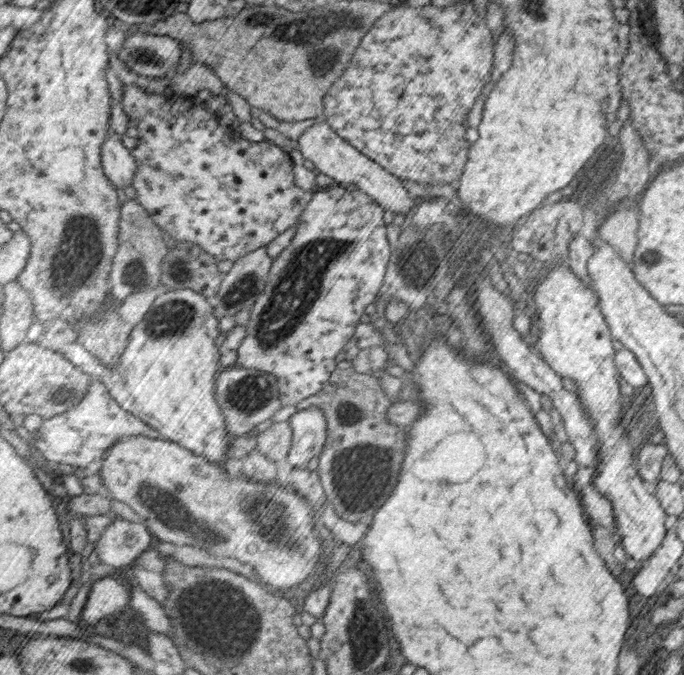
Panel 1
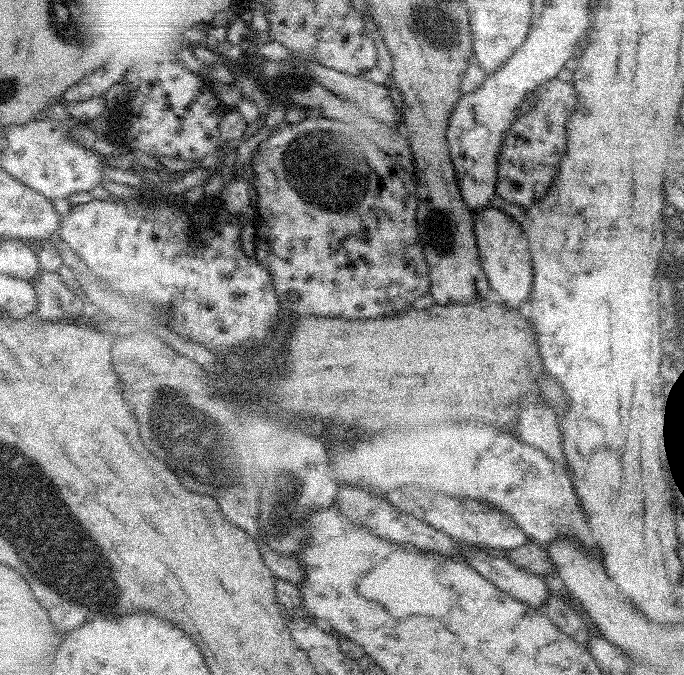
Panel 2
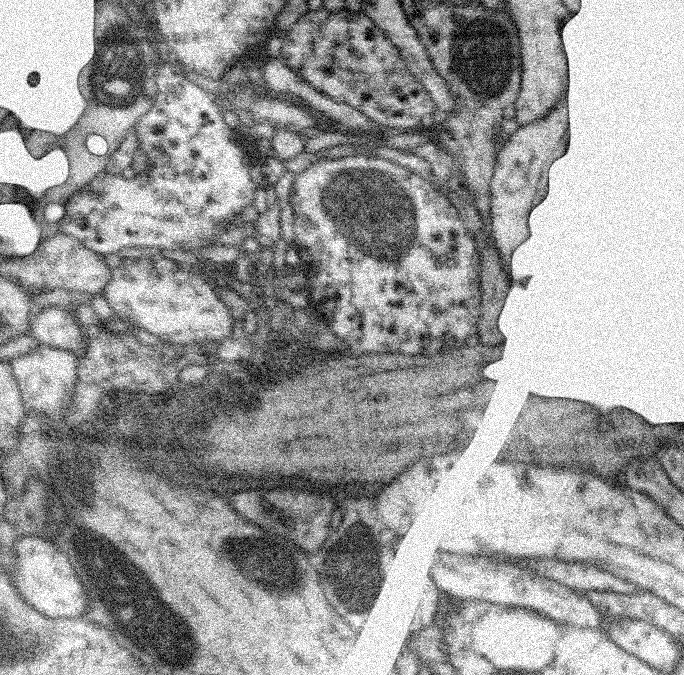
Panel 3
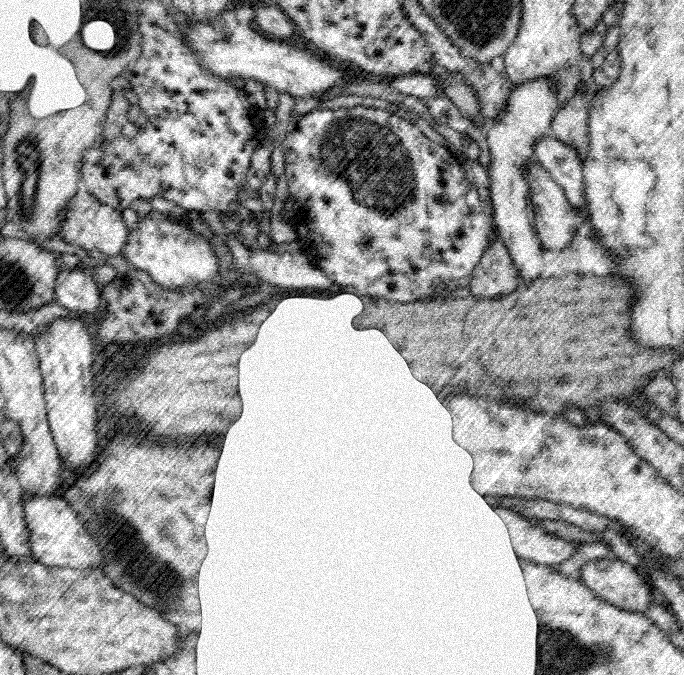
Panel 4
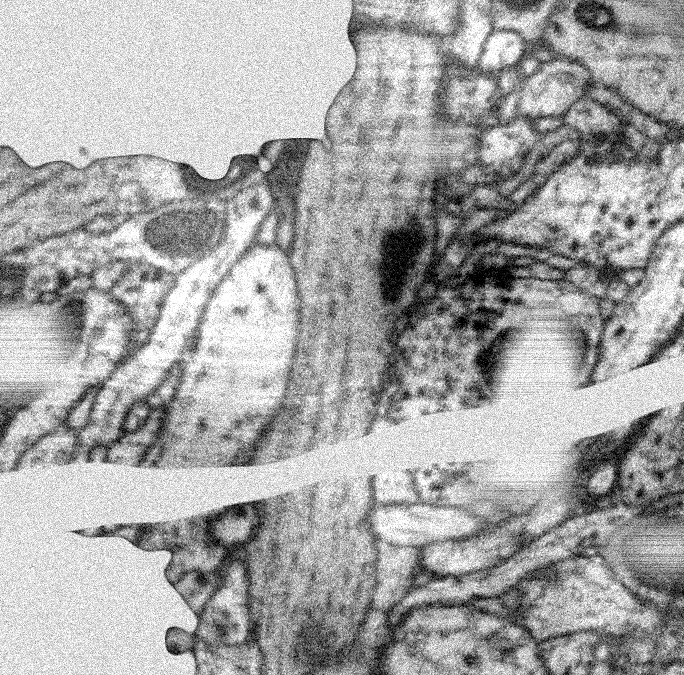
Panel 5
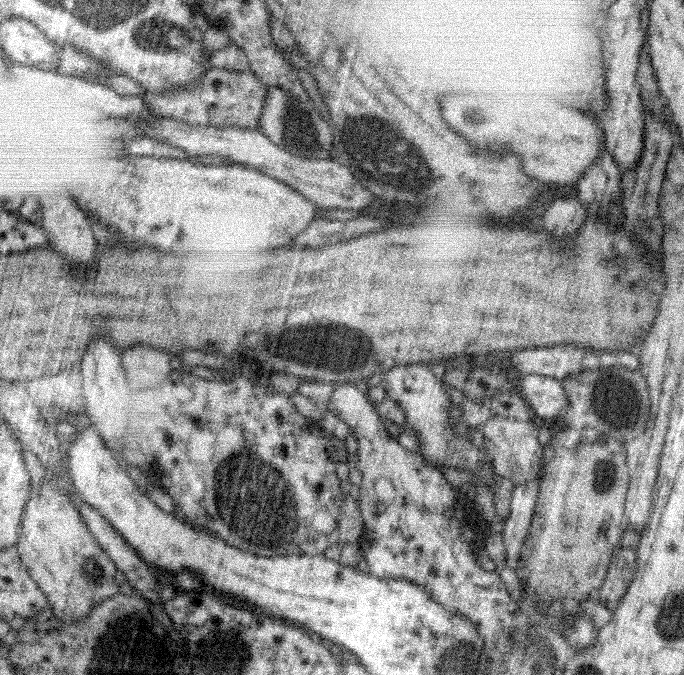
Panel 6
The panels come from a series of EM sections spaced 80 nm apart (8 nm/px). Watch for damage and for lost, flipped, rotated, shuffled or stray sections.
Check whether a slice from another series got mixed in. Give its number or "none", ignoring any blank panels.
1

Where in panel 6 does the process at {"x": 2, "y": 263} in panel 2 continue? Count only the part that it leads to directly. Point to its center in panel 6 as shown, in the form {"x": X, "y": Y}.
{"x": 545, "y": 395}

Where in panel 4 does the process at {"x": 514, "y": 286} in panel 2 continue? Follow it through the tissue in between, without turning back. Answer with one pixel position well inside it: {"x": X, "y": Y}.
{"x": 556, "y": 221}

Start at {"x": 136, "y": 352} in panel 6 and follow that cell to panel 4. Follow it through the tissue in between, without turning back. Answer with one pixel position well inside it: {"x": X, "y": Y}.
{"x": 496, "y": 275}

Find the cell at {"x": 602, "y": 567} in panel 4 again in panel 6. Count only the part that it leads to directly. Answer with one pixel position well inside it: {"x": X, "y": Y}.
{"x": 21, "y": 42}

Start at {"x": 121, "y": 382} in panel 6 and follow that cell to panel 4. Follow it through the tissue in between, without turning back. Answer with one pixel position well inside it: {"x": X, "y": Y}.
{"x": 533, "y": 105}

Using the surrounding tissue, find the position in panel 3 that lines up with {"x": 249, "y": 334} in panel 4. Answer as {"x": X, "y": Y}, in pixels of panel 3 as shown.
{"x": 267, "y": 389}

